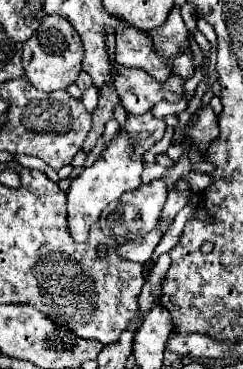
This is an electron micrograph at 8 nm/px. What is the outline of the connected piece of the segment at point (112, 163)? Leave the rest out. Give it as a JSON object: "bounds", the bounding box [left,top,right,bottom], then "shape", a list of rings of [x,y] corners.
{"bounds":[68,113,166,243],"shape":[[[144,113],[142,117],[128,115],[126,125],[106,147],[102,157],[72,181],[68,189],[68,231],[76,243],[84,243],[88,239],[90,225],[98,223],[100,213],[108,207],[108,203],[120,199],[122,193],[140,187],[142,155],[156,141],[162,139],[164,131],[166,131],[166,123],[162,119],[154,119],[152,113]]]}

